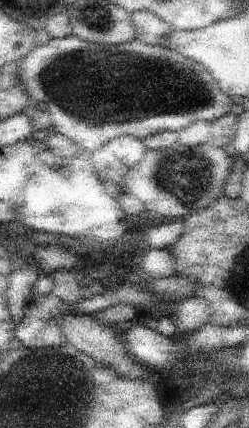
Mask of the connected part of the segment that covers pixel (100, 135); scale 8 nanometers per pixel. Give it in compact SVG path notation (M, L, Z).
M73 34L51 38L20 63L18 75L27 95L38 103L47 103L53 129L76 141L89 154L119 136L129 135L144 141L150 135L167 130L179 133L193 122L214 122L233 109L231 96L220 88L204 65L174 49L145 43L139 36L131 43L113 47L101 47Z

